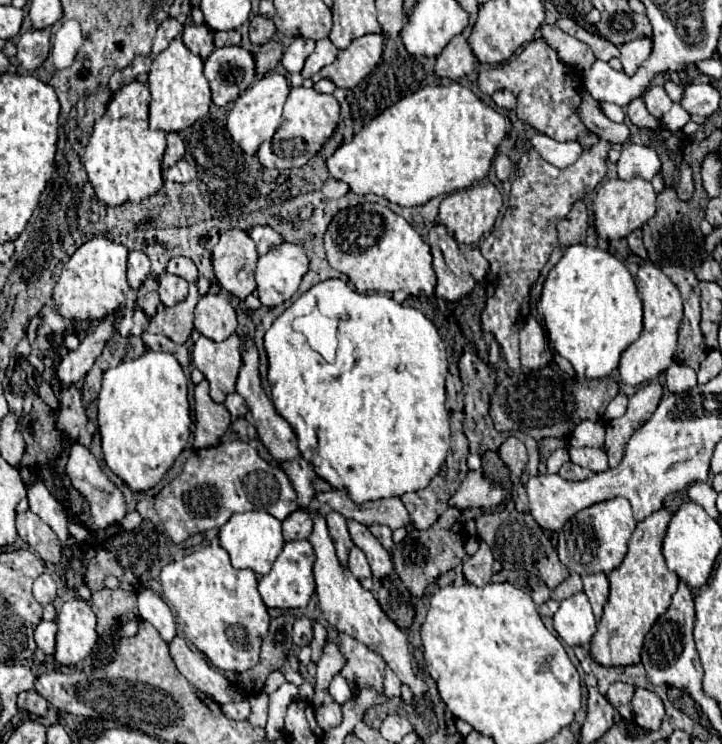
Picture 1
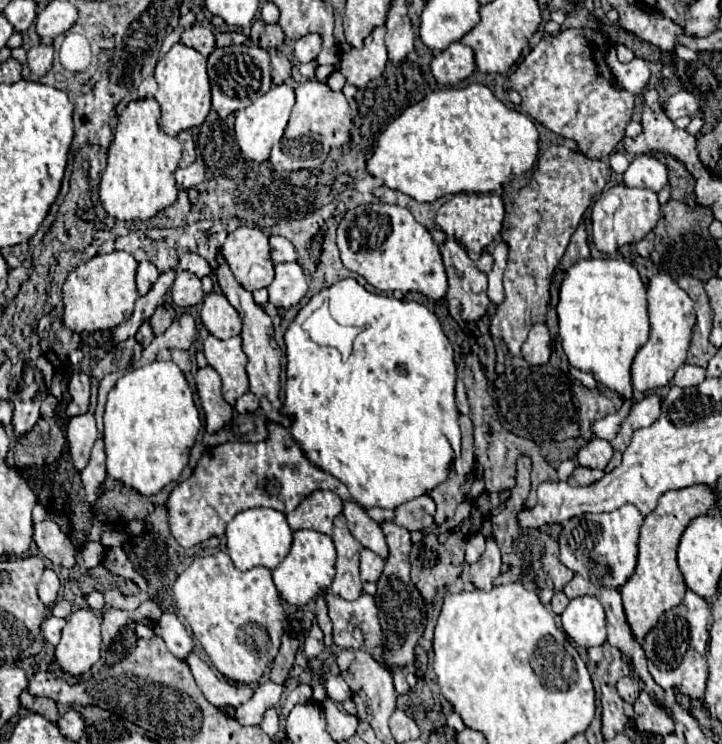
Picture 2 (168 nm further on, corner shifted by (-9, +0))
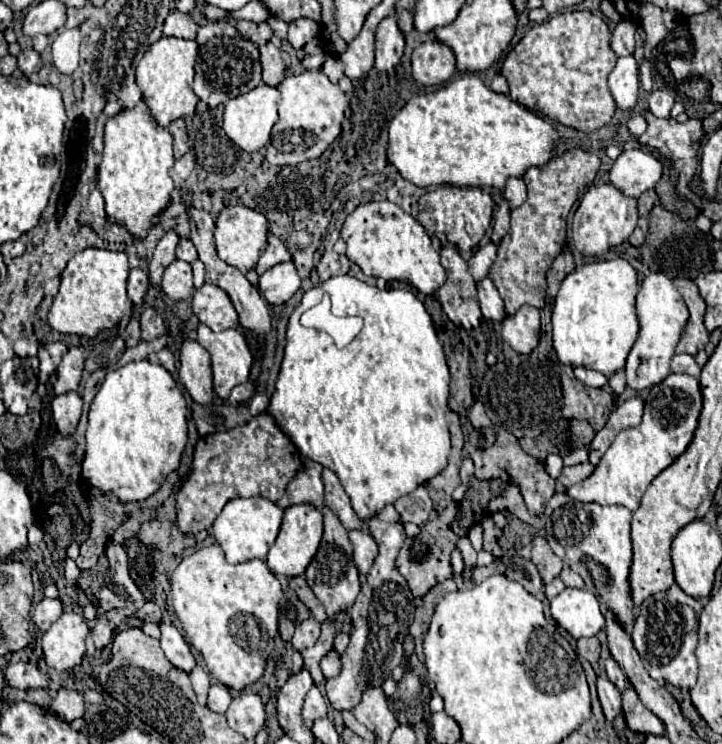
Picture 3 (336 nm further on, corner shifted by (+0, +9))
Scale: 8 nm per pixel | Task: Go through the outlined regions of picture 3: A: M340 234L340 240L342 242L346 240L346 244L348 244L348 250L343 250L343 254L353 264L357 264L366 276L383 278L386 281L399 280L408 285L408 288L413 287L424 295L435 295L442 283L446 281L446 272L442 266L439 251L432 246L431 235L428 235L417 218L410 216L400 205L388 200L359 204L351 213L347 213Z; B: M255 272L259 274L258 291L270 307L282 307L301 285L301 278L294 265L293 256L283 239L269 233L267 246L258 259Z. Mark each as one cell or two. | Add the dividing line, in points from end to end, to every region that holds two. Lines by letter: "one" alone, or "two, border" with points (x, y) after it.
A: one
B: two, border (292, 261), (279, 261), (259, 275)

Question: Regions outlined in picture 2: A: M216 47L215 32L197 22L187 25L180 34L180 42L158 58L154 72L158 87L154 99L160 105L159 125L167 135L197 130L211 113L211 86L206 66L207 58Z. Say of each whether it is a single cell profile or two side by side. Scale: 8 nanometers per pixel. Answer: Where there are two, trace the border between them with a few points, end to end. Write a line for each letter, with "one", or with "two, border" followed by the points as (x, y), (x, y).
A: two, border (179, 42), (198, 50), (206, 58)

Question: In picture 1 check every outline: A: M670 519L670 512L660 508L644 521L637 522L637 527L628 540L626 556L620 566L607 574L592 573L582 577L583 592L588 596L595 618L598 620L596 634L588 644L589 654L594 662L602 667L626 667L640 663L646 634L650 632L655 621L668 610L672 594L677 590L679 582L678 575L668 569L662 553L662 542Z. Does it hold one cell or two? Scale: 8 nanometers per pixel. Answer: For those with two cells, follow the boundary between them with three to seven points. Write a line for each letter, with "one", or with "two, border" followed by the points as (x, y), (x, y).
A: two, border (607, 574), (608, 598), (602, 607), (599, 620)

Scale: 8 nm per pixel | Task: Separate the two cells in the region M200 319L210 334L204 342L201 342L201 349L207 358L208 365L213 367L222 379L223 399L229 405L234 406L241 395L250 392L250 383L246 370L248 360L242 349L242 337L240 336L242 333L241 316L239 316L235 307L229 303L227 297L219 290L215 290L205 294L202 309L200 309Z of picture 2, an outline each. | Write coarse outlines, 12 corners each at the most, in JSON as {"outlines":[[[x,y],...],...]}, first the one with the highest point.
{"outlines":[[[219,290],[205,294],[200,319],[227,340],[242,333],[241,316]],[[208,335],[201,349],[234,406],[250,392],[242,337]]]}

